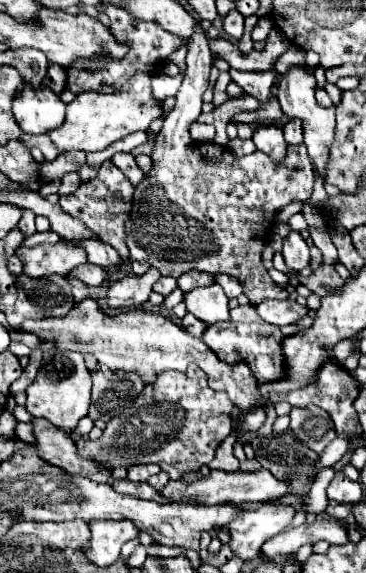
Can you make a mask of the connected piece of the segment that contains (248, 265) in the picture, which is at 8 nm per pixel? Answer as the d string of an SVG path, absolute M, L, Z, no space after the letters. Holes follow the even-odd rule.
M202 31L188 41L188 69L184 71L182 87L176 95L176 105L164 119L164 127L156 137L156 145L152 151L152 169L146 173L144 181L136 185L130 219L126 223L126 243L130 249L130 259L140 263L150 263L162 275L180 277L192 269L204 273L226 273L236 277L246 289L244 293L252 297L252 305L258 305L264 299L288 299L288 291L272 283L268 271L262 265L262 251L270 241L274 215L286 205L300 201L306 203L312 195L314 173L312 161L308 161L308 153L304 145L288 147L288 159L284 159L284 167L272 167L272 159L268 155L256 151L252 155L236 157L226 147L218 143L198 143L190 137L189 126L197 120L202 112L202 93L210 87L210 67L212 53L208 51L208 41ZM202 257L214 257L214 263L196 263Z

